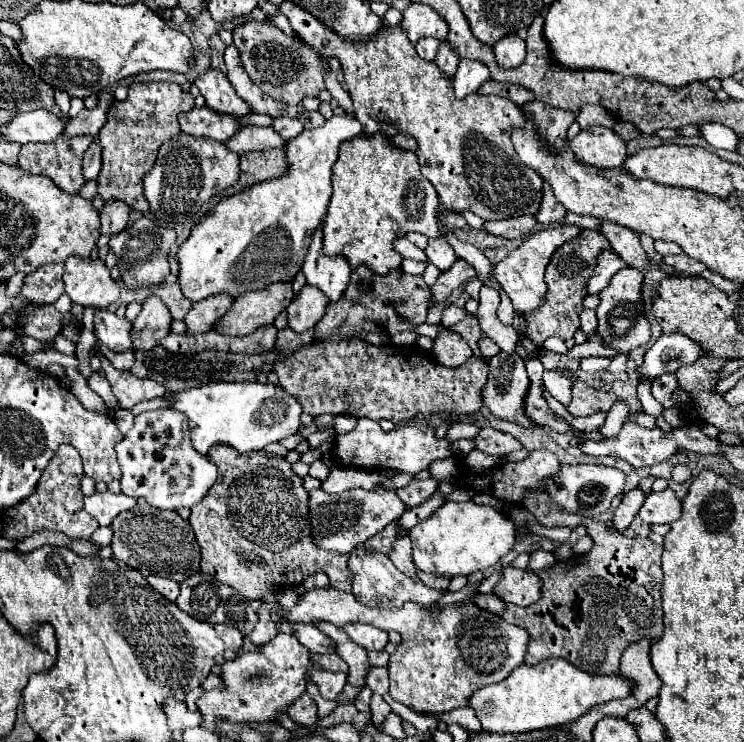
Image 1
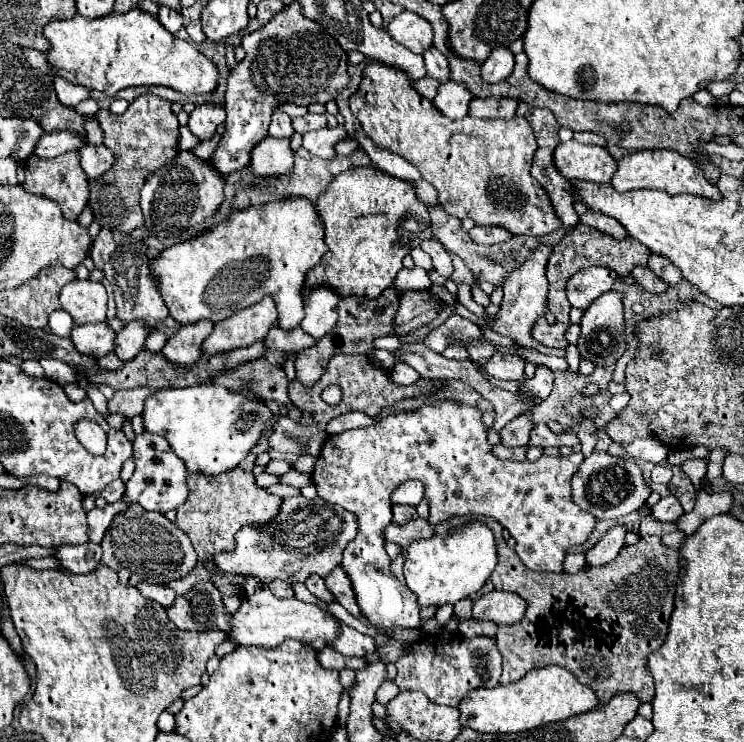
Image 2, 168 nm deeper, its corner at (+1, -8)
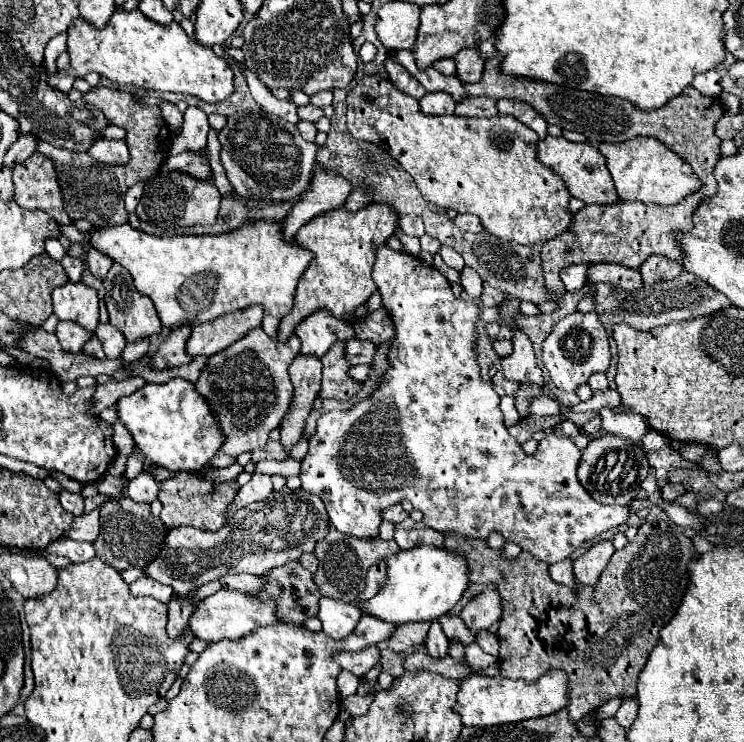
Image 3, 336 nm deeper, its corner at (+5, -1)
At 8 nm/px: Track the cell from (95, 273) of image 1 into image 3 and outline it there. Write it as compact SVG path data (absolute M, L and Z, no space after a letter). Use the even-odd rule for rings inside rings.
M81 281L65 283L53 291L53 313L59 321L73 321L93 333L99 323L97 291Z

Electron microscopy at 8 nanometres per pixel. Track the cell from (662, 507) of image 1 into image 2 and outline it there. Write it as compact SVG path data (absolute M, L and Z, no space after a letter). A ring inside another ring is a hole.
M667 496L667 498L661 498L651 508L651 516L659 522L675 522L677 518L683 516L683 508L675 496Z

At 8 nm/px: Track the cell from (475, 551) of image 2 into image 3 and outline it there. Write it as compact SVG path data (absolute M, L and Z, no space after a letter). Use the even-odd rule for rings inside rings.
M419 545L419 549L397 551L385 559L387 577L385 585L369 601L359 603L361 613L383 619L393 625L405 625L413 621L433 621L445 615L463 595L469 585L465 577L465 559L447 549L437 549L429 545Z

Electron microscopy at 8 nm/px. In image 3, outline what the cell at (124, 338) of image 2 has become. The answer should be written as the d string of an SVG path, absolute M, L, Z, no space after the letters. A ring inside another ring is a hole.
M105 323L105 325L99 325L95 329L95 337L101 341L103 353L109 359L119 359L121 357L121 351L125 347L125 337L121 337L121 331L117 331L113 325Z

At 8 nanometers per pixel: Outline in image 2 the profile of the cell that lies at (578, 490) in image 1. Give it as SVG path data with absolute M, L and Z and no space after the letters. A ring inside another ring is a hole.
M593 452L589 458L585 458L585 462L579 466L579 472L571 478L571 492L573 502L597 520L619 520L621 516L637 510L651 494L649 486L643 482L641 470L635 460L615 458L607 452Z

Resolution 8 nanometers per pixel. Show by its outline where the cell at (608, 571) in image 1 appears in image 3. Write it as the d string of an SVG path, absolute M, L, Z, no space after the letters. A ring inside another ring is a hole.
M645 521L639 527L637 541L627 543L621 551L615 551L601 575L601 581L593 589L581 589L573 593L571 587L555 583L549 577L547 563L537 561L531 553L521 553L513 561L503 561L501 551L489 549L485 541L467 539L455 533L445 535L445 545L453 553L461 553L469 567L469 581L495 583L501 595L503 619L497 631L501 649L501 677L523 679L535 683L549 669L563 669L567 673L567 711L569 719L579 721L583 715L605 705L613 697L633 697L637 693L637 679L645 667L653 647L659 641L659 631L677 613L681 599L689 585L689 563L699 557L689 537L675 531L665 521Z

